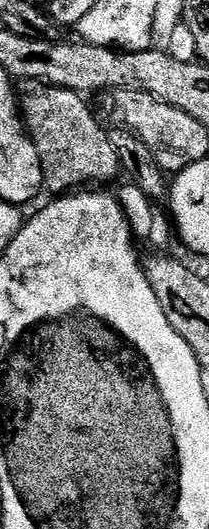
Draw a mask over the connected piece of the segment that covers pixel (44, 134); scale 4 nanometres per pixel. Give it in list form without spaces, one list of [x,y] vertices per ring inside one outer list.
[[[23,81],[19,85],[19,108],[21,111],[22,118],[25,122],[25,128],[29,134],[29,137],[35,143],[35,147],[39,151],[39,159],[41,160],[41,166],[43,167],[43,175],[45,176],[44,188],[50,189],[53,195],[65,195],[70,191],[80,190],[82,187],[97,187],[100,181],[113,181],[121,173],[121,165],[117,162],[118,154],[115,152],[113,145],[110,141],[110,134],[105,134],[101,130],[99,122],[93,118],[91,110],[85,106],[86,98],[82,94],[71,91],[70,89],[61,89],[57,85],[46,85],[43,81]]]

